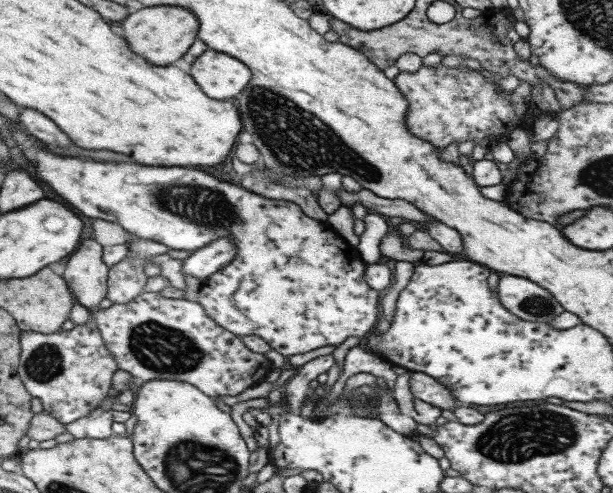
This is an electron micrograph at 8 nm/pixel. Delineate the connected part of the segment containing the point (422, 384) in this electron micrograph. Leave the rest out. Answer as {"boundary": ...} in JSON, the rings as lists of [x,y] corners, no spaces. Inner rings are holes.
{"boundary":[[[410,372],[410,392],[416,399],[420,399],[436,407],[438,410],[452,411],[459,409],[458,400],[442,383],[435,381],[426,373]]]}

